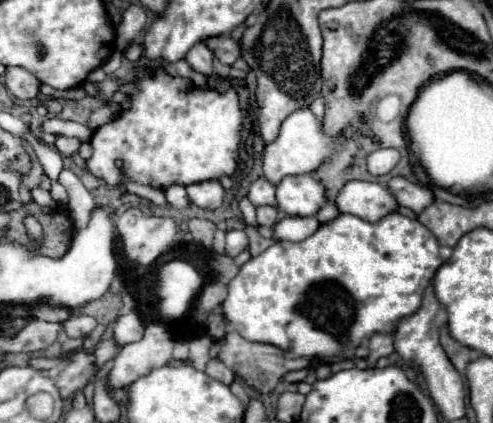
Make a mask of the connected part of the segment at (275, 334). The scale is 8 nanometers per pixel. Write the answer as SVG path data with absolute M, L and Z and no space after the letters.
M398 212L388 214L384 220L380 220L376 224L362 220L358 216L352 216L352 214L338 214L334 220L322 224L310 238L306 238L302 242L276 242L260 256L250 258L240 268L238 276L228 284L228 298L222 304L222 312L224 312L226 320L230 322L230 328L240 332L240 336L244 336L246 340L252 340L252 342L274 344L282 352L288 352L288 356L308 356L308 358L312 358L312 356L324 358L324 356L336 356L336 354L350 356L364 338L370 338L374 332L392 332L394 326L400 322L400 318L410 316L420 306L420 296L422 296L424 288L430 284L436 270L442 266L438 248L440 246L438 246L436 238L432 236L432 232L428 232L428 228L424 228L424 224L420 224L418 220L410 220Z

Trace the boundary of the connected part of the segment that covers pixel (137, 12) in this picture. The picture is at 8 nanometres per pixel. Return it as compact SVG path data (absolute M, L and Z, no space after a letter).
M132 4L128 6L128 10L124 12L124 18L118 26L118 38L116 38L116 44L120 50L124 50L126 44L130 44L138 34L140 30L146 26L146 10L144 6L140 4Z

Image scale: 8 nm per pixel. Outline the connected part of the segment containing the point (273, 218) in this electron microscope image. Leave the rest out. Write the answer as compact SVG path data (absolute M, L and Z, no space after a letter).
M264 206L264 208L256 208L256 210L258 210L258 224L260 226L272 228L278 222L278 208Z

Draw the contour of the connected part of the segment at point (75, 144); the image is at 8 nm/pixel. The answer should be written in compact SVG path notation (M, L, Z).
M58 136L56 138L56 148L62 156L72 156L78 151L80 142L76 138L66 138L66 136Z

